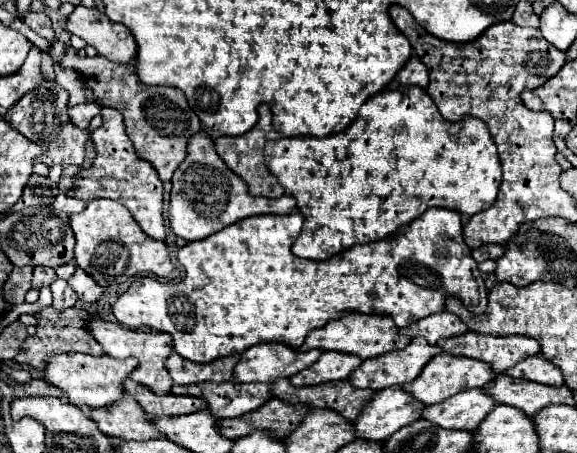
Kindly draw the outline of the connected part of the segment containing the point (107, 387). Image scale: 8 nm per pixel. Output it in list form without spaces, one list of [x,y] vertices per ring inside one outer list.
[[[61,353],[61,355],[49,359],[49,367],[45,369],[45,379],[49,383],[61,387],[65,391],[65,397],[69,399],[69,403],[73,403],[77,407],[97,409],[97,407],[113,405],[121,399],[121,395],[125,393],[121,389],[121,381],[125,381],[135,367],[137,367],[137,359],[133,359],[133,357],[113,359],[109,355],[93,357],[93,355],[85,355],[85,353]]]

